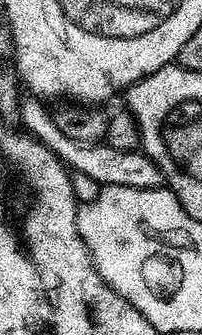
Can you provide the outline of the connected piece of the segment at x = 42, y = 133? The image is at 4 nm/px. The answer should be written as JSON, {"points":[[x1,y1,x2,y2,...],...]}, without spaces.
{"points":[[32,100,33,102,24,101,19,111,19,120,25,126,24,129,28,131,32,137,37,141,42,142,52,154,56,154,66,167,72,168,76,173,83,178,90,178,100,184,100,186,126,186,127,188,143,188,144,190,159,190,162,189,163,179,161,177,161,169,149,159,140,149,135,150,116,150,111,148,108,144,100,146,80,146,75,140,71,140,67,136,63,136,63,132,59,132,59,128,55,124,53,114,50,111,45,111,46,103,41,100]]}

